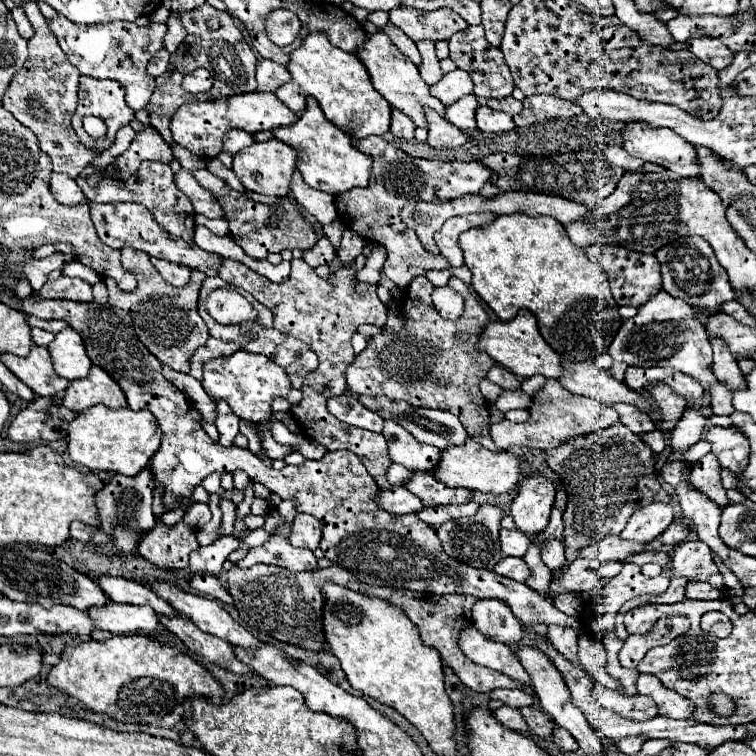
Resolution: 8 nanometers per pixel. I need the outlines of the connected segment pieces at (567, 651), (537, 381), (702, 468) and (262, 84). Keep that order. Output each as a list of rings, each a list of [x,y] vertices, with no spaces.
[[[550,625],[548,627],[548,639],[550,639],[550,643],[554,645],[554,649],[558,653],[562,653],[566,659],[570,659],[570,663],[574,663],[576,667],[580,665],[578,657],[576,657],[576,651],[578,651],[578,631],[574,631],[570,627]]]
[[[534,375],[534,377],[522,381],[522,391],[532,397],[540,387],[544,387],[544,383],[546,383],[546,379],[542,375]]]
[[[708,453],[706,457],[696,462],[691,472],[690,482],[696,489],[700,489],[718,505],[728,503],[726,489],[722,487],[722,479],[720,479],[720,463],[714,457],[714,453]]]
[[[260,59],[256,65],[256,81],[258,81],[258,91],[276,91],[280,85],[290,81],[290,73],[286,67],[278,63]]]

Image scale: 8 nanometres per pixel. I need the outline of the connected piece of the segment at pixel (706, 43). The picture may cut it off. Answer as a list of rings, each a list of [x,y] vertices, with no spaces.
[[[694,37],[688,41],[688,49],[714,69],[726,69],[730,67],[730,61],[734,59],[734,53],[722,45],[718,39],[712,37]]]

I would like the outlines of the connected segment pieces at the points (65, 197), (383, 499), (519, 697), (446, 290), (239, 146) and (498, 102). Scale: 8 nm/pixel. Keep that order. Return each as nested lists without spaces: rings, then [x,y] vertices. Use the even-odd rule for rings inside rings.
[[[50,173],[50,191],[62,205],[80,205],[88,201],[76,181],[66,177],[64,173]]]
[[[392,487],[378,493],[378,505],[394,515],[406,515],[406,513],[418,513],[424,509],[422,501],[412,495],[406,487]]]
[[[496,689],[490,693],[492,699],[500,699],[502,703],[510,705],[510,707],[530,707],[534,705],[534,697],[530,697],[528,693],[520,691],[520,689]]]
[[[434,287],[432,303],[434,303],[436,311],[444,319],[450,319],[450,321],[456,321],[464,311],[462,297],[458,293],[454,293],[454,289],[450,289],[450,287]]]
[[[232,129],[232,131],[228,131],[228,133],[224,135],[224,151],[232,153],[232,155],[236,155],[238,151],[242,151],[244,147],[248,147],[248,145],[252,145],[252,143],[254,143],[254,139],[252,139],[252,135],[246,133],[246,131]]]
[[[512,95],[510,97],[504,97],[504,99],[490,99],[488,101],[488,107],[498,109],[498,111],[504,111],[508,115],[518,115],[522,111],[522,103],[516,101]]]

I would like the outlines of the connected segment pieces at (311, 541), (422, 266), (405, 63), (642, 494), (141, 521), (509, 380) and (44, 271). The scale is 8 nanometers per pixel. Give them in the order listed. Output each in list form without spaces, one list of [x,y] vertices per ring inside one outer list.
[[[296,513],[294,523],[290,525],[290,545],[294,547],[304,547],[304,549],[316,549],[318,543],[322,539],[322,531],[320,531],[320,523],[312,517],[312,515],[304,515],[304,513]]]
[[[366,137],[362,141],[354,139],[352,145],[358,147],[358,151],[362,151],[362,153],[372,157],[372,165],[374,165],[372,173],[376,177],[370,179],[370,185],[366,189],[352,189],[352,191],[340,193],[340,197],[336,197],[336,209],[340,211],[340,219],[342,221],[350,221],[350,229],[354,229],[360,237],[364,237],[366,241],[374,241],[374,243],[386,247],[388,259],[384,263],[384,267],[382,267],[382,273],[388,279],[392,279],[398,287],[406,289],[410,285],[410,281],[416,275],[424,275],[426,269],[446,269],[446,267],[450,267],[448,261],[442,255],[434,257],[434,255],[424,251],[424,247],[418,241],[416,233],[402,223],[400,209],[410,199],[432,201],[434,197],[438,197],[438,199],[446,199],[448,201],[448,199],[456,199],[456,197],[468,195],[468,193],[478,193],[482,189],[482,185],[490,179],[490,169],[486,169],[486,165],[482,165],[482,161],[428,161],[428,159],[416,159],[416,157],[410,157],[404,151],[396,149],[394,145],[390,145],[382,137]]]
[[[378,31],[376,35],[374,35],[374,33],[368,33],[368,35],[366,35],[366,41],[364,41],[364,45],[362,45],[362,49],[356,49],[356,57],[358,57],[358,59],[362,61],[362,65],[368,69],[368,75],[370,75],[370,81],[372,81],[374,89],[376,89],[392,107],[396,107],[396,109],[400,109],[404,115],[408,115],[418,127],[426,127],[424,107],[436,109],[440,115],[444,115],[444,105],[438,103],[438,101],[428,93],[428,85],[422,81],[418,67],[416,67],[408,57],[404,57],[394,45],[390,45],[390,39],[388,39],[382,31]]]
[[[618,421],[600,433],[574,437],[558,449],[546,451],[546,463],[562,479],[568,505],[564,511],[566,565],[578,557],[578,549],[592,545],[606,535],[620,535],[628,517],[642,505],[668,501],[666,491],[656,479],[650,447]]]
[[[142,469],[142,473],[134,475],[134,477],[126,477],[126,475],[114,475],[110,479],[110,483],[104,485],[102,491],[98,491],[96,495],[96,505],[100,509],[100,529],[104,533],[112,533],[118,551],[122,553],[136,553],[140,535],[144,531],[148,531],[154,523],[156,517],[152,513],[152,489],[154,489],[154,477],[150,475],[150,469]]]
[[[494,365],[494,367],[490,369],[488,379],[490,379],[492,383],[500,385],[502,389],[510,389],[510,391],[520,389],[520,379],[518,379],[518,377],[514,377],[510,371],[506,371],[504,367],[498,367],[498,365]]]
[[[52,255],[52,257],[46,257],[46,259],[40,259],[40,261],[34,261],[34,259],[28,259],[24,261],[22,269],[26,273],[26,277],[30,279],[32,283],[32,289],[42,289],[42,285],[46,283],[48,275],[54,271],[54,269],[60,269],[64,265],[64,257],[60,255]]]

